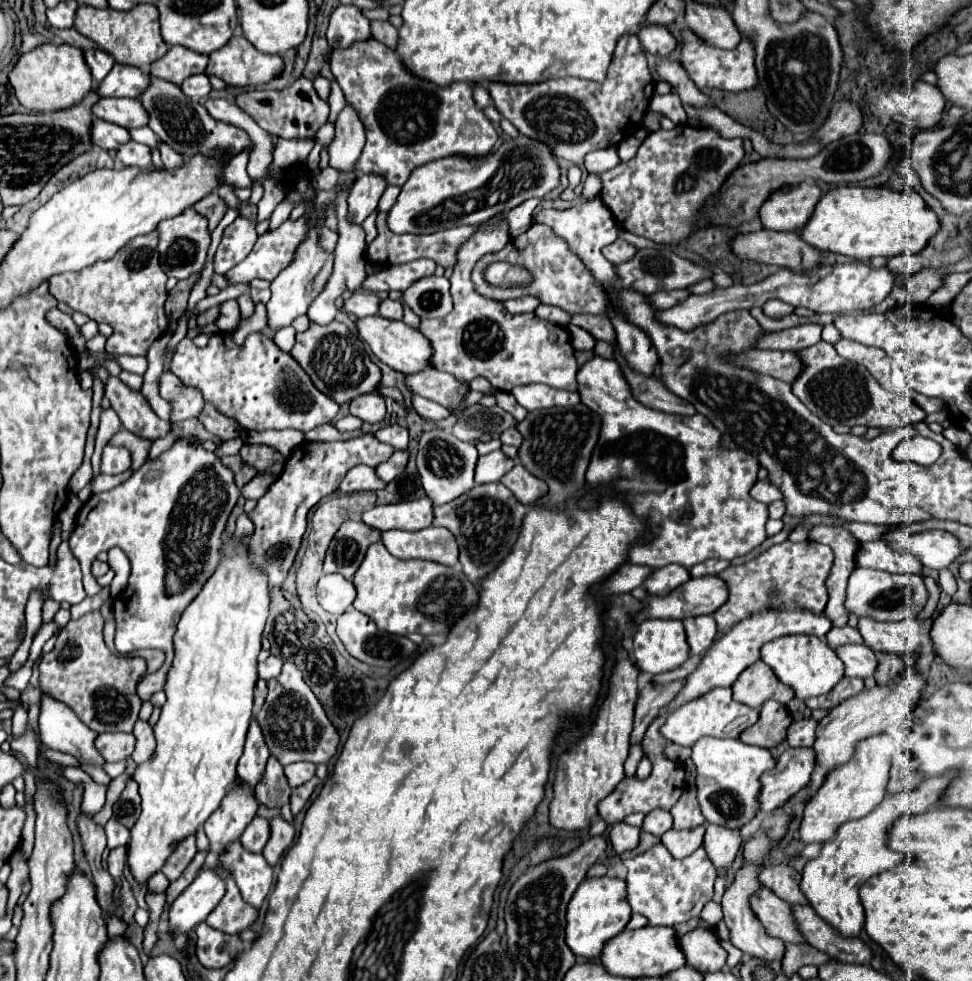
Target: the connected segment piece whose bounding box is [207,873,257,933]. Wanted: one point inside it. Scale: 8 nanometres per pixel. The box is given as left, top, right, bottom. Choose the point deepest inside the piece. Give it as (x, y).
(231, 915)

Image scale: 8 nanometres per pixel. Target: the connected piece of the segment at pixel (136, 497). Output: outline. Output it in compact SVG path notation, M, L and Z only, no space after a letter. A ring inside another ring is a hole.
M181 439L159 459L145 461L145 465L119 487L91 495L89 501L79 509L75 529L69 539L69 549L81 565L83 586L87 596L96 595L102 589L91 574L91 563L101 551L111 547L121 547L131 561L129 585L125 591L115 597L112 604L116 622L115 649L135 651L135 649L149 647L149 649L161 649L165 653L165 663L153 675L144 677L137 685L136 693L143 702L149 701L154 693L163 690L167 671L171 669L171 661L173 661L173 635L177 631L179 617L187 609L187 605L199 595L199 591L203 589L203 585L215 573L217 565L223 559L221 535L225 531L225 523L239 495L241 493L233 481L233 473L221 465L215 453L205 451L193 439Z

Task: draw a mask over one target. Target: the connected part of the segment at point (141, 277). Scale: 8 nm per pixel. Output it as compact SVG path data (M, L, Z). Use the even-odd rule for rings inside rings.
M147 233L143 237L135 237L135 241L129 241L111 261L97 261L91 265L91 269L81 269L79 273L61 273L59 277L51 277L49 281L49 293L57 299L67 303L73 311L85 313L89 319L105 321L113 327L113 341L107 341L105 351L113 355L147 355L151 343L161 337L167 331L167 315L163 311L165 299L167 299L167 275L163 273L159 265L159 251L157 251L157 233Z

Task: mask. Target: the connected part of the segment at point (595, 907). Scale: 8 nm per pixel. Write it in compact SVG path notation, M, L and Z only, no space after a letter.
M585 879L575 891L567 909L567 945L575 955L585 959L597 959L609 939L619 935L631 919L631 907L627 903L627 885L623 879Z

